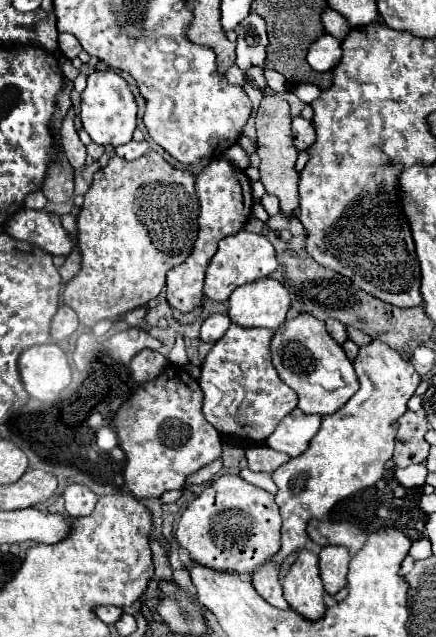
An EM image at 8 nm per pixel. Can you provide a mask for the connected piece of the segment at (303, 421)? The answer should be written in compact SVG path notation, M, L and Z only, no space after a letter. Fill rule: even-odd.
M293 409L277 425L277 429L269 435L269 439L265 443L275 451L287 453L289 457L297 457L307 449L309 441L313 439L313 435L319 429L319 425L321 425L319 415L307 415L299 409Z

